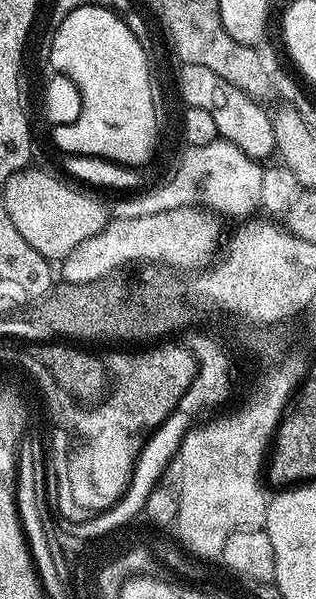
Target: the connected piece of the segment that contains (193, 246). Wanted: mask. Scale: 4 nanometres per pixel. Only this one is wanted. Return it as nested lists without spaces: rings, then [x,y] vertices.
[[[182,207],[149,217],[112,218],[101,233],[86,239],[77,249],[62,260],[62,282],[73,285],[98,284],[104,271],[110,271],[117,263],[132,259],[135,265],[143,259],[151,263],[169,263],[173,267],[191,267],[203,251],[211,247],[211,223],[202,210]]]

